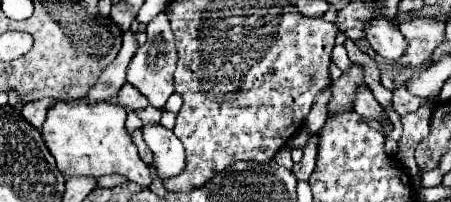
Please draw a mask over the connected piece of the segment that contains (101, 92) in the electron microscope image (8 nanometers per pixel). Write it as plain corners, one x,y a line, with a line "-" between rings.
128,30
124,34
124,42
122,42
122,48
118,52
118,56
114,58
114,62
110,66
104,68
104,72
100,74
96,86
90,88
90,92
86,94
86,98
92,102
96,100
110,100
118,94
118,90
122,88
122,84
126,82
126,68
132,60
132,56
136,54
138,50
138,40
136,40
136,34
132,30

